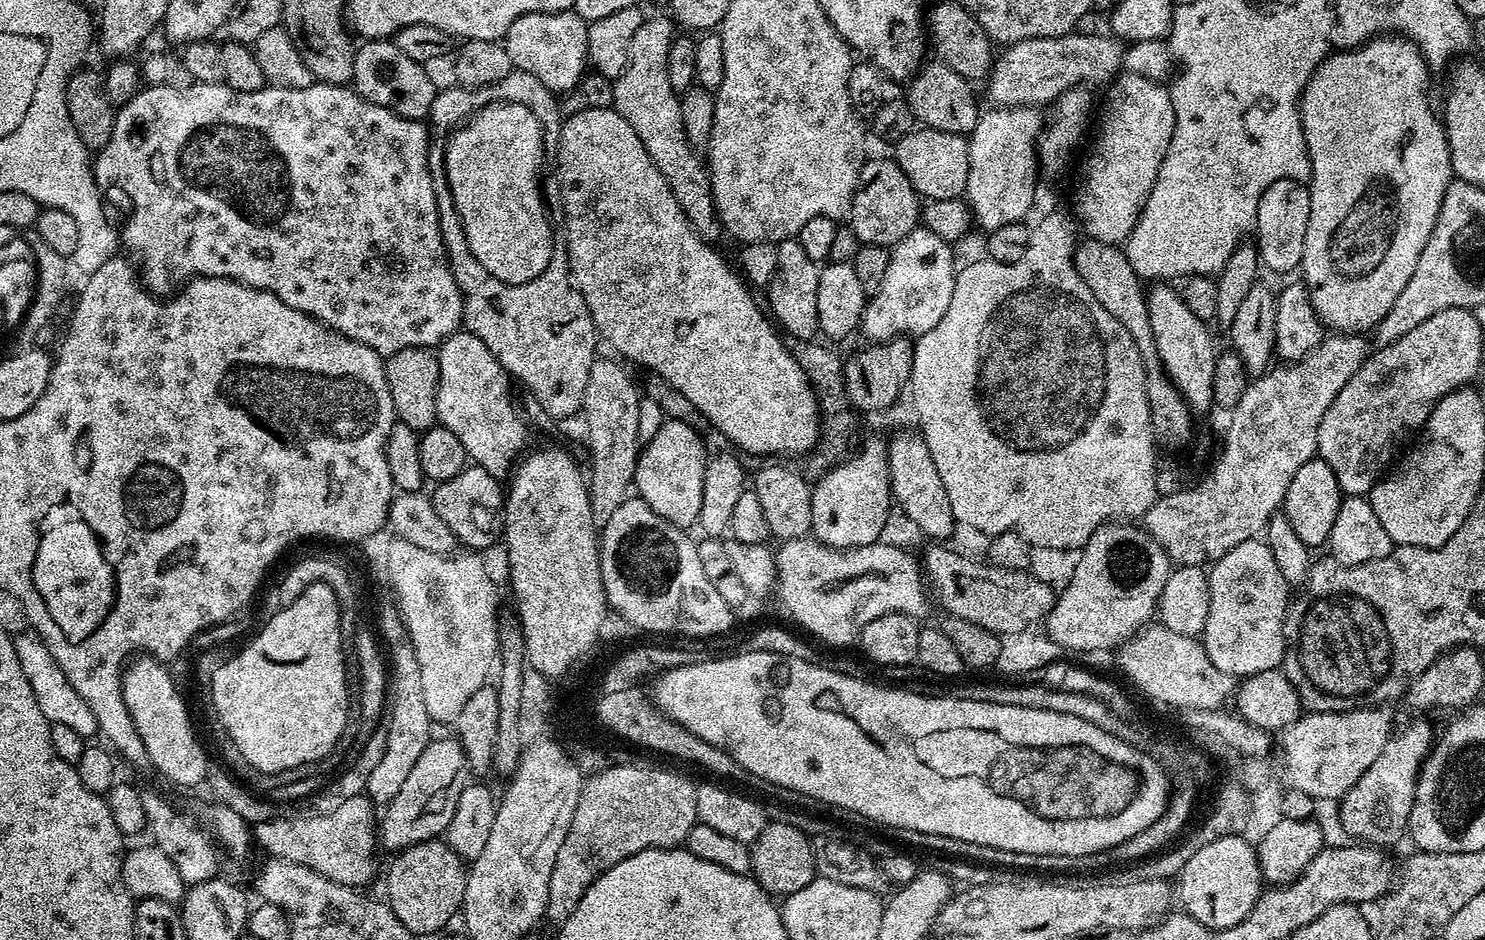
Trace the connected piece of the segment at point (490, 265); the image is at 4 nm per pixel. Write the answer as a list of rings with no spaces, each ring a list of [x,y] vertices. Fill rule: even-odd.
[[[518,103],[491,104],[480,109],[475,116],[451,133],[448,142],[444,148],[442,168],[471,253],[499,281],[510,285],[533,281],[549,265],[549,260],[556,251],[540,192],[540,172],[546,147],[541,124],[526,106]]]

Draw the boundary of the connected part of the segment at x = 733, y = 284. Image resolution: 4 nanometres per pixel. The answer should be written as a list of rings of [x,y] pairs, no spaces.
[[[613,107],[582,110],[578,114],[567,117],[561,123],[558,147],[560,147],[560,200],[564,203],[564,228],[568,231],[568,248],[566,247],[568,268],[572,271],[572,283],[580,291],[590,310],[599,339],[603,343],[605,340],[614,351],[621,352],[626,359],[648,368],[644,370],[649,373],[666,378],[666,382],[670,382],[674,390],[686,394],[686,398],[694,402],[694,406],[704,416],[705,421],[711,427],[718,429],[735,447],[737,444],[741,448],[739,449],[741,453],[753,452],[756,456],[768,456],[764,458],[788,458],[784,456],[796,456],[799,452],[810,453],[822,436],[822,404],[818,399],[817,389],[816,392],[812,389],[813,381],[802,370],[802,366],[798,366],[798,362],[788,351],[787,343],[783,339],[780,341],[781,333],[774,327],[765,309],[763,307],[760,309],[756,305],[755,298],[748,293],[749,285],[742,279],[741,273],[733,265],[732,269],[712,249],[713,245],[692,227],[682,206],[678,206],[678,198],[674,198],[666,178],[658,170],[658,166],[654,166],[650,154],[646,154],[646,146],[642,146],[642,138],[634,134],[634,126],[630,126],[630,122],[619,116]]]

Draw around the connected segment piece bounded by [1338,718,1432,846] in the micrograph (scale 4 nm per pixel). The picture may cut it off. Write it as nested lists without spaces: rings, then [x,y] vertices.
[[[1424,718],[1413,720],[1416,721],[1405,732],[1397,731],[1386,742],[1382,754],[1374,758],[1374,766],[1370,766],[1339,801],[1340,824],[1356,839],[1353,841],[1368,846],[1388,846],[1384,844],[1392,844],[1408,832],[1408,811],[1416,797],[1416,782],[1432,748],[1431,726]]]

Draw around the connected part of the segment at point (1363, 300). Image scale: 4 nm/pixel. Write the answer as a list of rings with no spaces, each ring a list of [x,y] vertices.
[[[1380,34],[1365,44],[1359,44],[1357,48],[1337,50],[1327,56],[1314,70],[1300,95],[1300,121],[1308,143],[1312,179],[1308,184],[1310,226],[1306,226],[1306,246],[1302,246],[1299,271],[1304,272],[1302,283],[1312,294],[1312,305],[1316,315],[1329,329],[1339,330],[1344,334],[1364,334],[1367,333],[1367,328],[1368,331],[1375,329],[1376,325],[1382,322],[1382,318],[1386,318],[1390,306],[1394,306],[1394,298],[1398,298],[1406,282],[1410,282],[1410,274],[1414,274],[1414,266],[1418,266],[1422,246],[1430,242],[1430,234],[1438,222],[1438,210],[1442,210],[1442,198],[1454,179],[1454,173],[1448,135],[1444,132],[1444,125],[1437,109],[1436,112],[1432,109],[1432,100],[1428,97],[1428,71],[1430,65],[1421,52],[1420,45],[1403,34]]]

